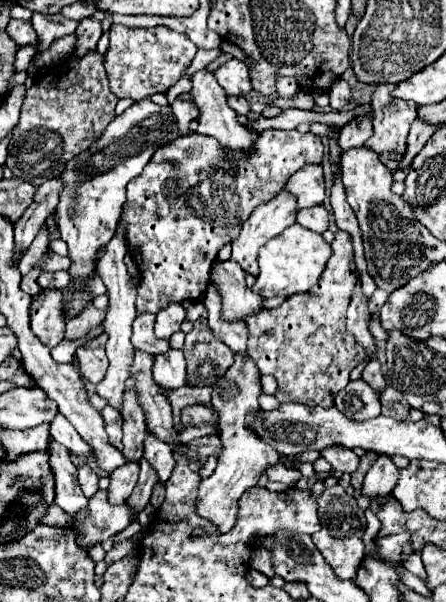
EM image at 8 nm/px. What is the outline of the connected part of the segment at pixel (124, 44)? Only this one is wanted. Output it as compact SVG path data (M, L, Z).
M114 24L110 28L110 48L104 54L104 68L108 72L110 90L118 98L132 100L142 100L156 92L164 94L184 76L196 52L196 44L186 34L174 32L166 26L128 28L122 24Z

